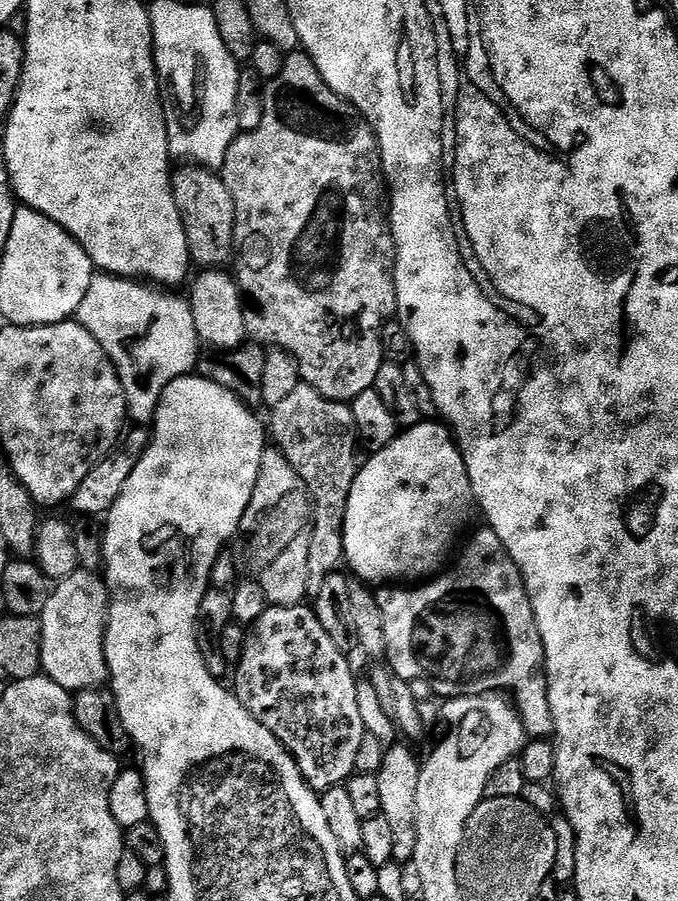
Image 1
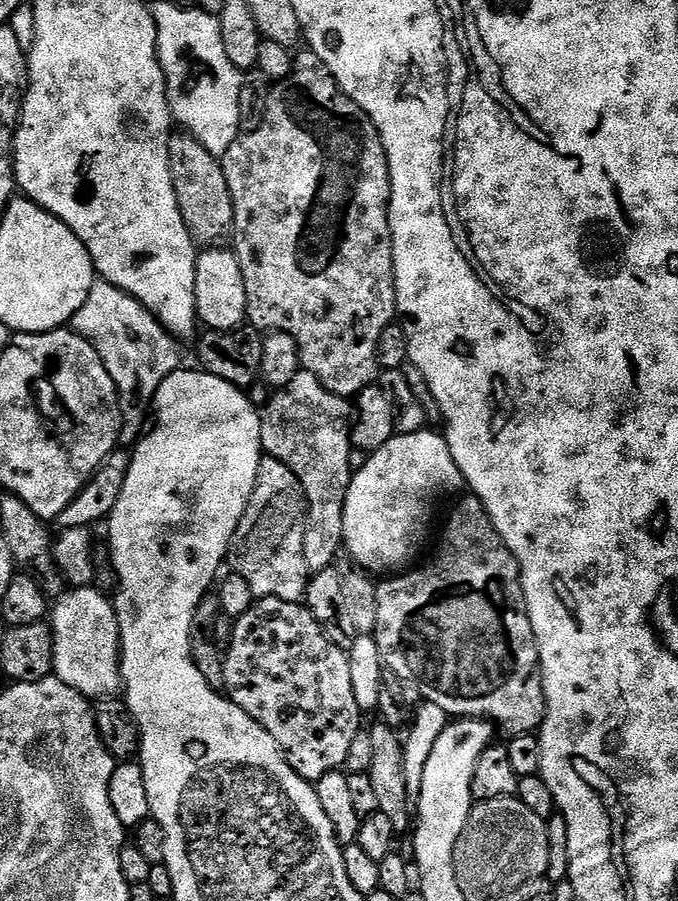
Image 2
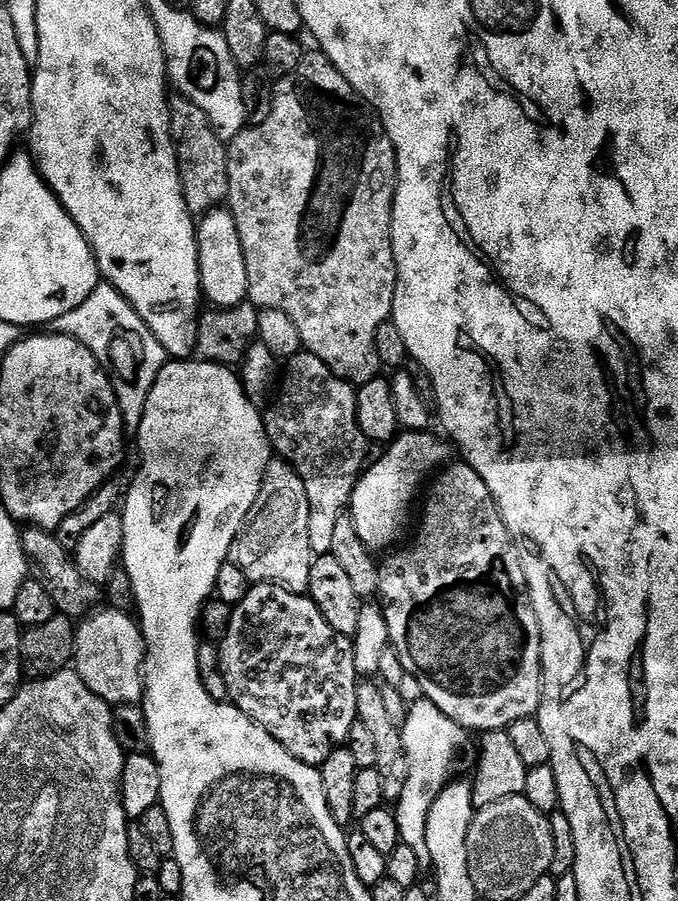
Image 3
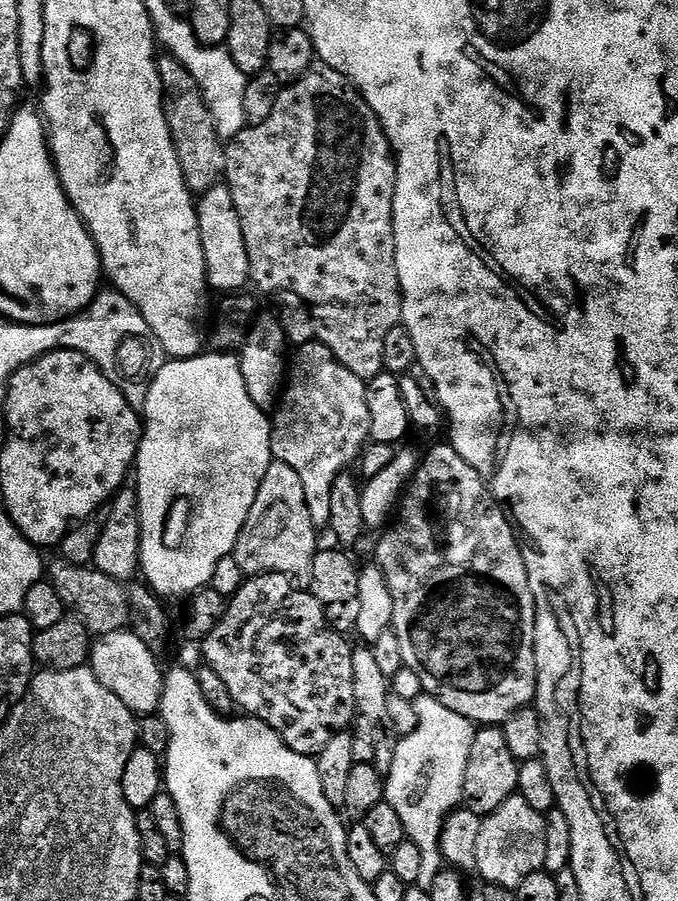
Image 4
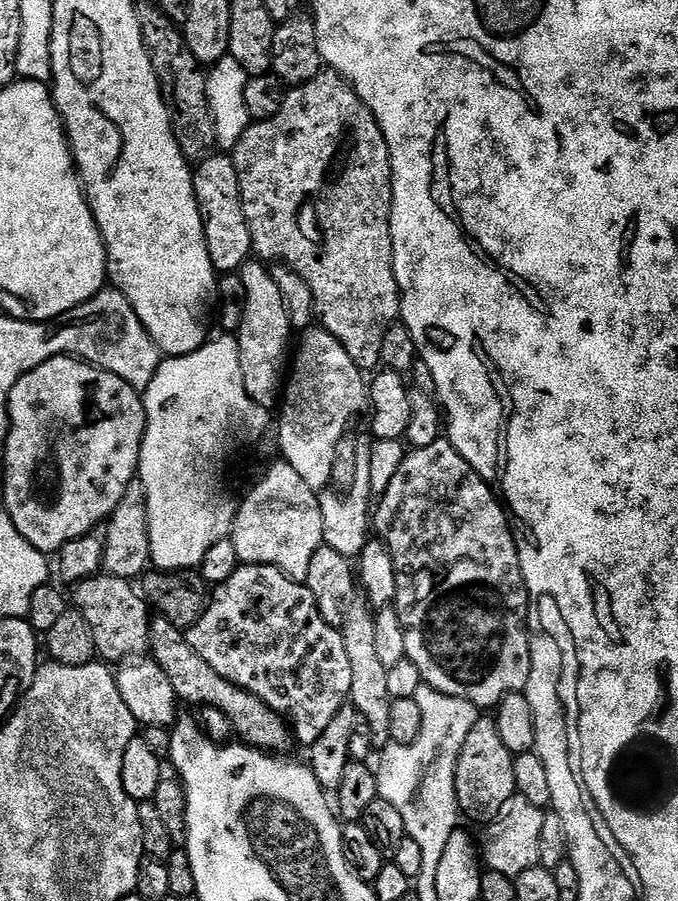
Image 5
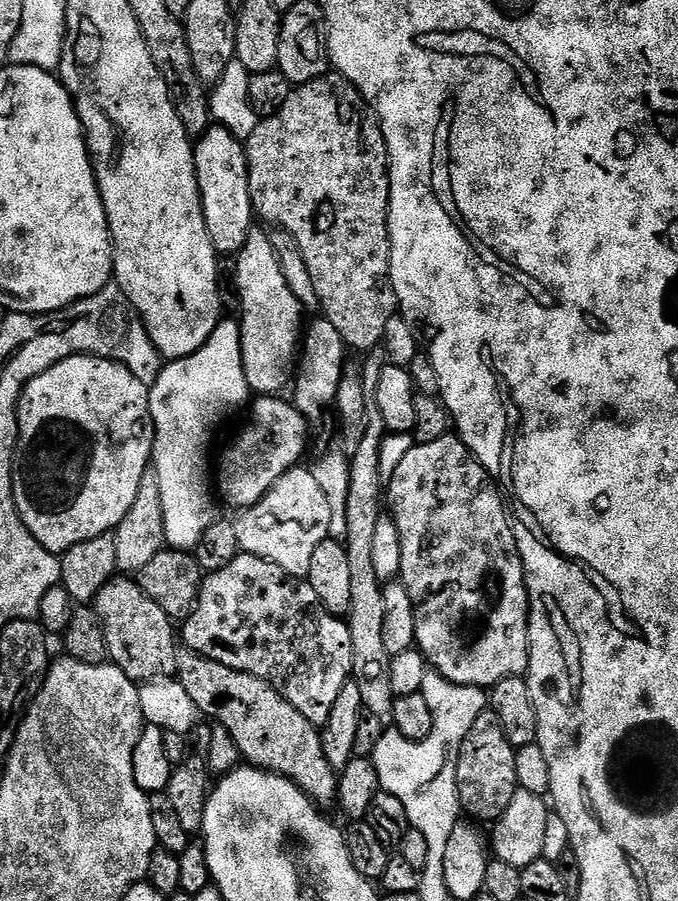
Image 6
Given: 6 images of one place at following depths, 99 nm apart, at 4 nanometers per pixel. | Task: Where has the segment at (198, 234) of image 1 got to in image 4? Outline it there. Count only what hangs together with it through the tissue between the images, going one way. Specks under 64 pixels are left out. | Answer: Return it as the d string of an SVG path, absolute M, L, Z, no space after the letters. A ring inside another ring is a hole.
M161 55L156 65L164 87L164 121L174 142L174 150L178 154L178 162L182 166L182 174L186 178L186 186L194 194L208 192L225 179L226 147L221 140L214 118L206 106L206 98L190 70L173 56Z

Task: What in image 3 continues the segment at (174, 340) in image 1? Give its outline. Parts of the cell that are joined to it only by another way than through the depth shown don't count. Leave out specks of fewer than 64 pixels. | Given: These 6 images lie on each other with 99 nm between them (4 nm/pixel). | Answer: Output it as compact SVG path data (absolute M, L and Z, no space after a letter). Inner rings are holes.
M101 282L96 289L70 314L53 320L50 325L53 333L69 336L82 346L86 346L96 356L99 364L112 375L112 388L118 398L118 406L122 410L124 427L128 430L139 429L144 411L146 398L158 378L164 365L169 363L170 357L163 346L154 338L154 334L142 322L142 318L130 306L126 297L107 282Z

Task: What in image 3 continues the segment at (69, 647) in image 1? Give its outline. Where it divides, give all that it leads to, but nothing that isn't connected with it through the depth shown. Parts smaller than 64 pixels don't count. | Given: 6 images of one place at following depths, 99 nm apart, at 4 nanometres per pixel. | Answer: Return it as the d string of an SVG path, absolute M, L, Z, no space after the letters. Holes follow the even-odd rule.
M104 606L83 617L74 628L74 671L94 694L98 694L98 698L113 706L136 706L144 699L144 636L140 633L139 623L128 614L115 606Z

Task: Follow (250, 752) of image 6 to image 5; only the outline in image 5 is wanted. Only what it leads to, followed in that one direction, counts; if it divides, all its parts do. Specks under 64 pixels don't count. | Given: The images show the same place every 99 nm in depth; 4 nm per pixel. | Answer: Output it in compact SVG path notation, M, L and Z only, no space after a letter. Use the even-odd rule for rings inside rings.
M159 614L152 616L150 642L151 659L164 671L166 678L170 678L170 686L174 686L177 701L193 700L196 706L218 708L222 710L222 714L226 714L226 718L230 718L233 733L241 741L269 754L287 753L288 743L293 743L294 740L288 721L279 712L268 708L262 698L222 678L222 674L218 674L214 666L210 666L210 662L202 658L202 654L198 654L187 644L185 633L176 628L169 618Z

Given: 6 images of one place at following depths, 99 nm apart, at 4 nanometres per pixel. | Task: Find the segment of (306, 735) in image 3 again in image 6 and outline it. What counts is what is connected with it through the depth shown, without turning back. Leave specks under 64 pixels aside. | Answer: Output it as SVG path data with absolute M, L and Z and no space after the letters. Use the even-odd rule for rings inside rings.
M241 552L234 562L222 566L222 570L203 577L200 594L182 627L182 644L187 651L262 678L278 690L298 714L306 714L311 724L317 726L328 721L330 710L334 710L334 701L338 694L342 694L342 686L352 680L352 643L347 623L322 606L307 579L286 574L282 566L274 566L274 562L248 552Z

